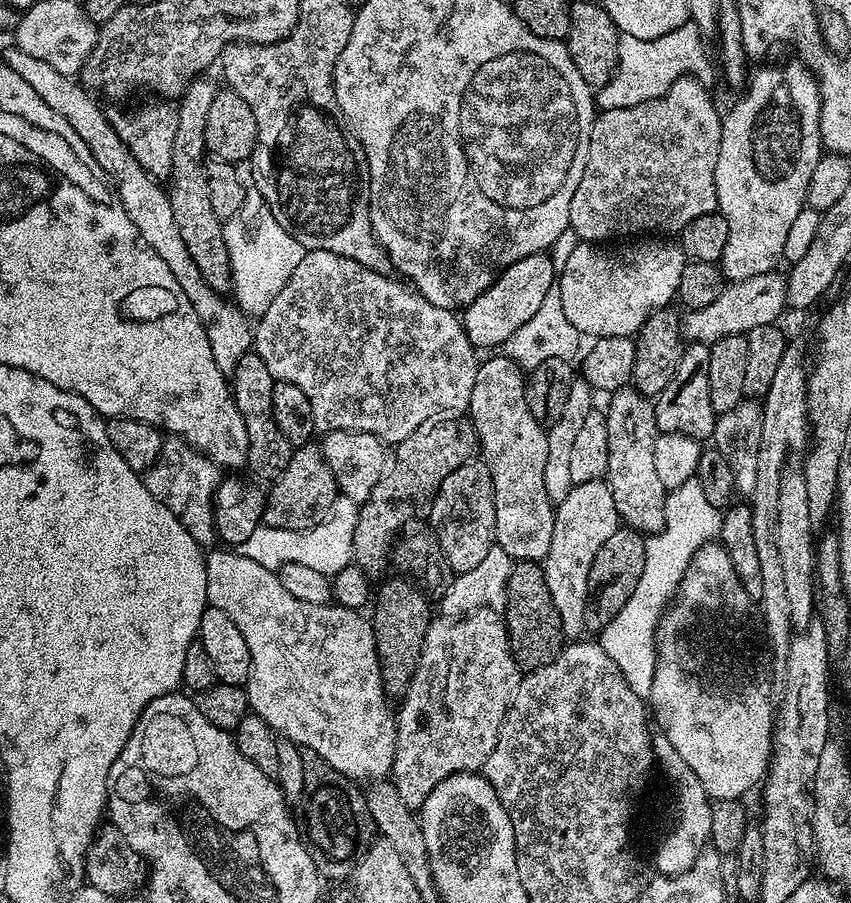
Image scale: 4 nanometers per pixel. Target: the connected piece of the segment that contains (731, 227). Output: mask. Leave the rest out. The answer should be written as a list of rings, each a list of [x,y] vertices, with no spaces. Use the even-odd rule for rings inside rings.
[[[792,58],[789,64],[776,64],[773,68],[760,68],[751,73],[746,87],[739,93],[740,101],[729,112],[722,116],[722,142],[718,150],[718,166],[714,168],[714,186],[716,187],[716,207],[726,218],[726,250],[722,250],[722,258],[718,265],[724,274],[725,281],[754,278],[754,274],[766,274],[777,267],[776,263],[784,260],[783,247],[794,218],[808,203],[810,178],[814,178],[814,166],[818,166],[822,155],[820,143],[820,84],[815,75],[799,59]]]

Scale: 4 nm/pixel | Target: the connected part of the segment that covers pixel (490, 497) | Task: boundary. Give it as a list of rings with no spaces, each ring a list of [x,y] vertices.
[[[473,458],[458,466],[458,470],[442,482],[432,503],[430,527],[436,533],[442,554],[446,554],[446,562],[450,562],[453,573],[474,570],[474,566],[486,558],[496,539],[496,507],[490,470],[483,459]]]

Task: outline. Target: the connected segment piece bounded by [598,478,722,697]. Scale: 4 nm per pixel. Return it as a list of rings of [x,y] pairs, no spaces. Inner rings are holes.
[[[695,478],[671,489],[666,502],[663,530],[645,539],[645,569],[642,570],[638,586],[630,595],[626,606],[598,633],[598,643],[602,650],[610,654],[610,658],[626,678],[630,690],[634,690],[639,696],[647,697],[652,690],[656,669],[656,629],[660,626],[660,618],[678,592],[696,552],[704,544],[719,537],[721,515],[721,509],[706,502],[706,494],[702,494],[702,486]]]

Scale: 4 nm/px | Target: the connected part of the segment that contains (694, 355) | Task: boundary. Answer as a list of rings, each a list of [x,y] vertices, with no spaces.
[[[689,343],[682,354],[682,362],[678,362],[678,370],[674,370],[674,378],[660,396],[655,397],[657,433],[686,434],[701,442],[712,439],[712,431],[716,425],[717,412],[710,406],[710,347],[707,344]]]

